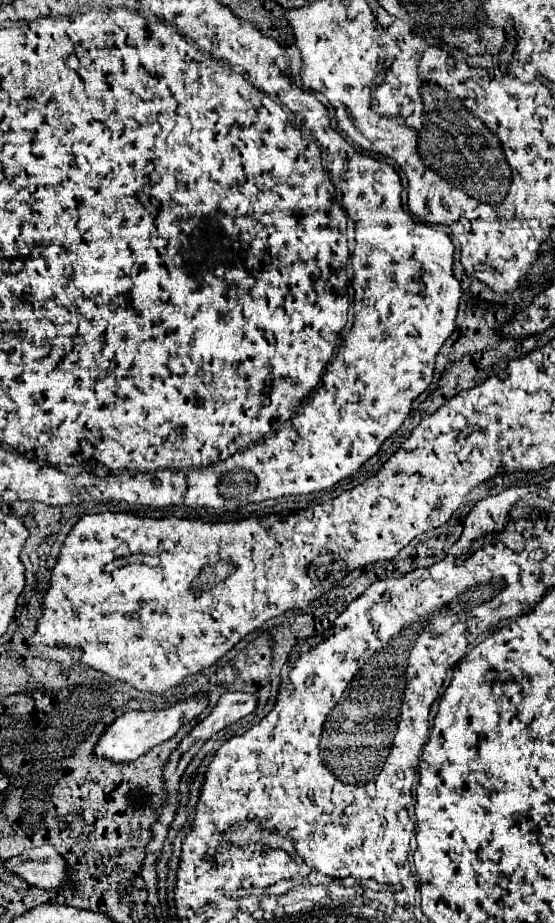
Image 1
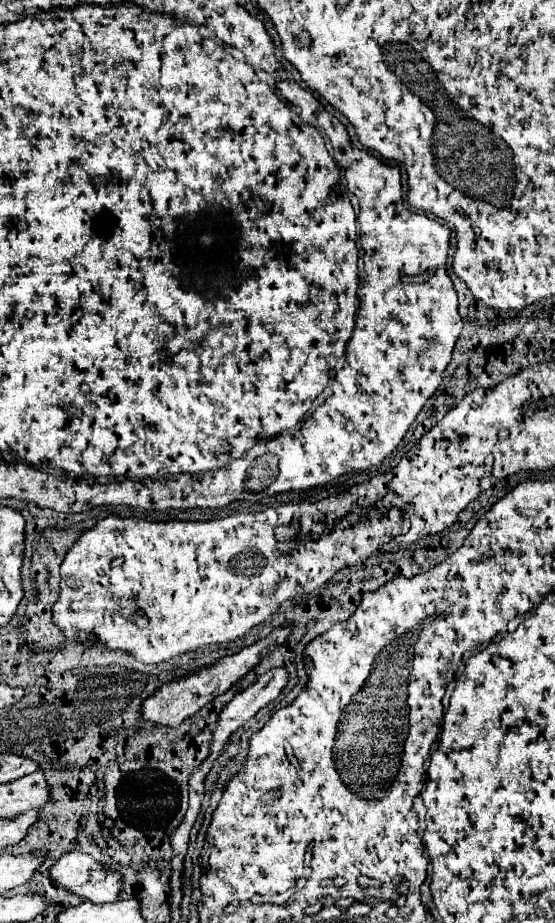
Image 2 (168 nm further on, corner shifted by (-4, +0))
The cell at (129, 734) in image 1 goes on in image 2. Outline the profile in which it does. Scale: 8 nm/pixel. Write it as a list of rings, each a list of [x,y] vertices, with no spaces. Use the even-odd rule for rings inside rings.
[[[284,623],[282,627],[278,627],[276,631],[272,631],[272,635],[268,635],[266,639],[242,649],[236,655],[224,657],[222,661],[218,661],[214,667],[196,671],[194,675],[188,675],[180,681],[174,683],[166,683],[162,685],[154,695],[146,697],[142,701],[142,721],[144,723],[152,723],[152,725],[164,725],[164,727],[178,727],[184,723],[184,719],[190,719],[192,715],[196,715],[204,705],[208,705],[212,699],[216,699],[220,693],[228,691],[240,677],[244,677],[266,653],[270,653],[276,645],[282,645],[290,635],[290,625]]]

